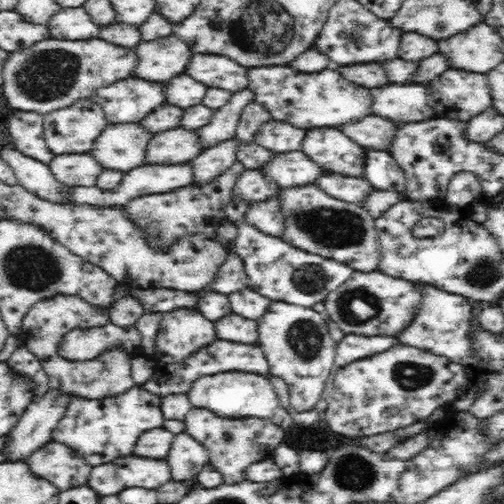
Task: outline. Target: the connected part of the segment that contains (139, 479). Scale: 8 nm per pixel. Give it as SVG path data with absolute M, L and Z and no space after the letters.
M136 454L118 458L116 462L96 466L88 478L88 485L98 490L100 496L117 495L120 490L142 486L160 488L172 480L172 470L166 460L150 460Z

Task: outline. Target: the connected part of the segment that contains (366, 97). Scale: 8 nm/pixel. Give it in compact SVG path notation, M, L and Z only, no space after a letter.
M278 65L270 67L249 68L250 84L248 87L256 91L256 100L262 105L266 105L272 113L272 120L286 121L296 127L311 128L338 128L356 124L366 118L366 116L376 115L374 111L374 95L372 89L364 85L359 85L346 79L344 73L333 65L323 68L320 72L298 71L290 65Z

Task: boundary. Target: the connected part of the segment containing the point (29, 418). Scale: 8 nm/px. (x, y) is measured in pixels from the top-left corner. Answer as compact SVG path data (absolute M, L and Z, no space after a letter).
M49 387L39 397L35 397L24 414L20 416L18 424L8 434L11 442L8 448L4 450L4 453L9 456L8 460L26 460L35 450L53 441L52 434L56 431L60 420L66 416L68 408L70 408L70 402L79 397L74 393L68 393L54 387Z

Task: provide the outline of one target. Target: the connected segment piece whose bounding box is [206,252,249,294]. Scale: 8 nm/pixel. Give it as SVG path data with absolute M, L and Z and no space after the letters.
M233 253L228 254L226 264L220 266L220 272L208 286L214 292L220 294L233 294L239 290L249 288L248 275L245 274L243 263Z

